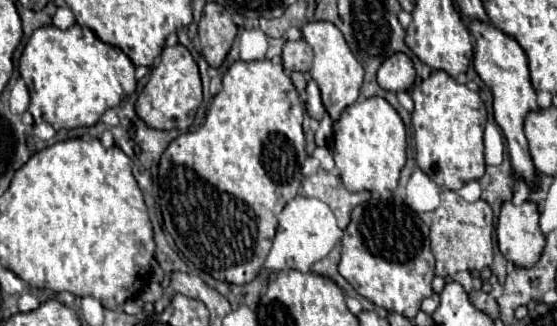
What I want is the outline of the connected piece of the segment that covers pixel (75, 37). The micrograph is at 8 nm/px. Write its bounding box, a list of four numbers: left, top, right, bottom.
[19,25,135,131]

